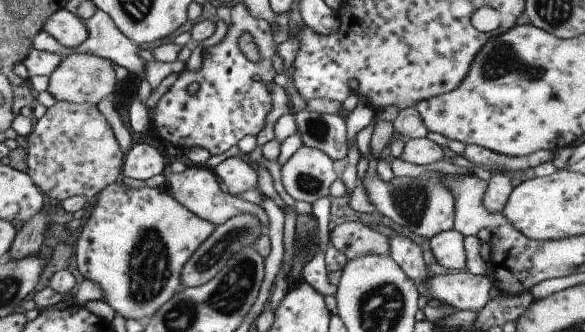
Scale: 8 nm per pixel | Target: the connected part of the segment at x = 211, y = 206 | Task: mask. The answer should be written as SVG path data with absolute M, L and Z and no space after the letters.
M164 162L162 168L162 176L168 186L168 192L177 200L188 212L194 213L198 218L206 220L214 227L224 224L226 220L240 214L250 214L254 216L258 222L262 223L262 228L268 226L268 216L262 210L260 205L242 200L240 197L231 195L230 193L222 192L215 174L206 166L194 166L188 164L186 170L182 170L180 174L173 173L169 166Z

